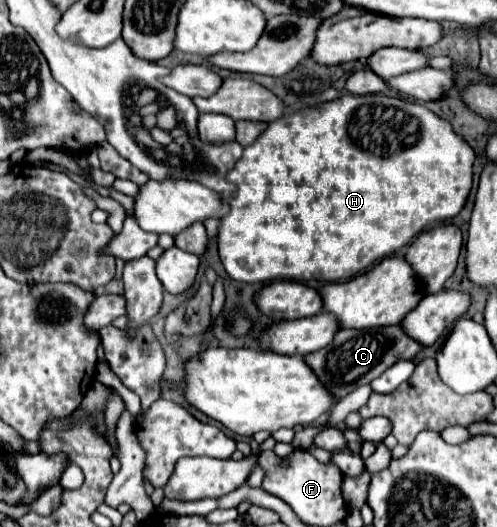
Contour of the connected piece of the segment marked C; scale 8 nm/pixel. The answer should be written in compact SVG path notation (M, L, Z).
M388 325L380 329L340 329L330 345L316 353L308 353L304 359L336 397L344 397L360 385L368 385L372 379L380 377L396 361L412 361L422 349L424 347L418 345L418 341L412 341L412 337L404 333L402 325Z

